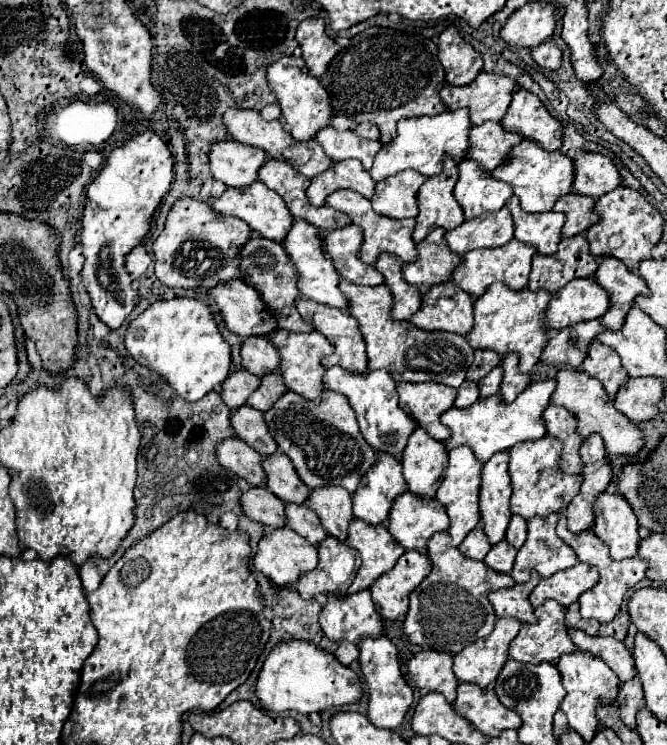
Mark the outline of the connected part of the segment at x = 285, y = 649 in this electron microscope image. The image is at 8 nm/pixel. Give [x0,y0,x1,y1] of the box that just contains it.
[255,639,363,715]

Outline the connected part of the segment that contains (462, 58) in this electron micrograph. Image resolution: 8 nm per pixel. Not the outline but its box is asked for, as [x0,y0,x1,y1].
[439,27,483,85]

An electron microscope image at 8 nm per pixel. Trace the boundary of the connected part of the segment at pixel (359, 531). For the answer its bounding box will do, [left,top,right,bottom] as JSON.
[345,519,405,595]

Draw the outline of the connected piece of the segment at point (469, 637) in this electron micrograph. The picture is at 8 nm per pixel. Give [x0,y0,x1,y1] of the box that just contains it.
[405,533,515,655]

